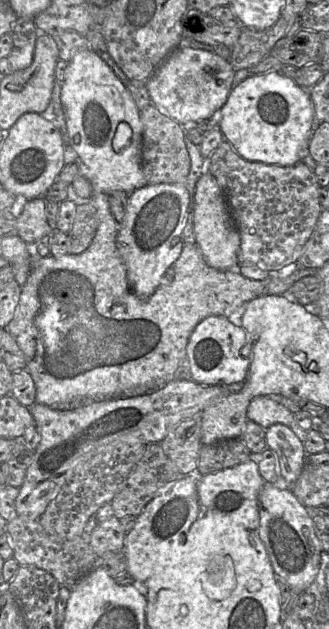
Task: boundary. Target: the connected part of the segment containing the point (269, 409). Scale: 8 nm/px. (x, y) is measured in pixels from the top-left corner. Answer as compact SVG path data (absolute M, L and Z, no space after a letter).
M258 396L251 400L247 409L247 418L264 429L273 424L283 424L299 436L306 433L298 427L293 412L268 396Z

